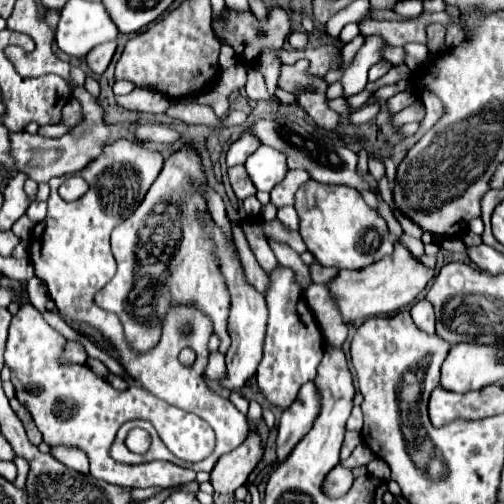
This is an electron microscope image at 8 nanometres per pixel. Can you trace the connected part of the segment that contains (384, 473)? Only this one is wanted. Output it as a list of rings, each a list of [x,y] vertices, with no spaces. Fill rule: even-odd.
[[[373,458],[367,464],[367,470],[369,470],[369,474],[373,474],[373,476],[377,476],[381,480],[387,480],[389,478],[389,466],[381,458]]]

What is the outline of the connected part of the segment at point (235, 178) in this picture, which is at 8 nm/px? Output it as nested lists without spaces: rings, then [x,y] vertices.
[[[233,166],[233,168],[229,168],[229,182],[231,182],[233,192],[235,192],[235,196],[237,196],[239,200],[245,200],[247,196],[255,196],[255,192],[257,192],[243,166]]]

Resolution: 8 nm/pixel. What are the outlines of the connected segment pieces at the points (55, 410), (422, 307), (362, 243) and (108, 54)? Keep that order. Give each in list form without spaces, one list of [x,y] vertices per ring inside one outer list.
[[[31,304],[21,306],[11,320],[5,364],[11,370],[15,394],[21,396],[21,404],[31,412],[39,432],[43,434],[43,442],[49,448],[71,446],[83,450],[91,464],[91,476],[109,484],[127,488],[173,488],[195,480],[193,470],[179,468],[171,462],[147,462],[129,466],[115,462],[109,456],[109,448],[121,424],[133,418],[145,418],[161,428],[167,426],[167,422],[179,422],[179,408],[157,400],[149,392],[143,392],[143,388],[137,384],[125,392],[117,392],[111,388],[111,384],[97,378],[87,366],[73,362],[61,364],[59,358],[65,350],[65,342],[67,340],[61,340],[61,334],[53,330],[43,314]]]
[[[427,300],[415,302],[415,306],[411,308],[411,316],[413,316],[413,322],[417,324],[417,328],[421,328],[423,332],[435,334],[435,314],[433,314],[431,302],[427,302]]]
[[[307,180],[297,190],[295,210],[301,218],[299,234],[307,250],[323,266],[361,270],[369,264],[375,264],[383,256],[393,254],[393,238],[387,230],[385,220],[363,202],[355,188]]]
[[[105,42],[105,44],[99,44],[97,48],[93,48],[85,60],[87,60],[87,66],[95,72],[95,74],[103,74],[115,54],[115,42]]]

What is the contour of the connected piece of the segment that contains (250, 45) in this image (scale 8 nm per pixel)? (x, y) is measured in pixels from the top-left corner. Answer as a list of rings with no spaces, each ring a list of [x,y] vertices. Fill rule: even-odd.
[[[273,8],[267,14],[267,20],[257,20],[251,12],[249,14],[235,14],[231,10],[225,10],[225,20],[213,22],[213,28],[215,28],[215,34],[225,38],[227,44],[235,50],[237,62],[253,64],[263,48],[281,48],[283,46],[287,34],[289,34],[289,16],[281,8]]]

